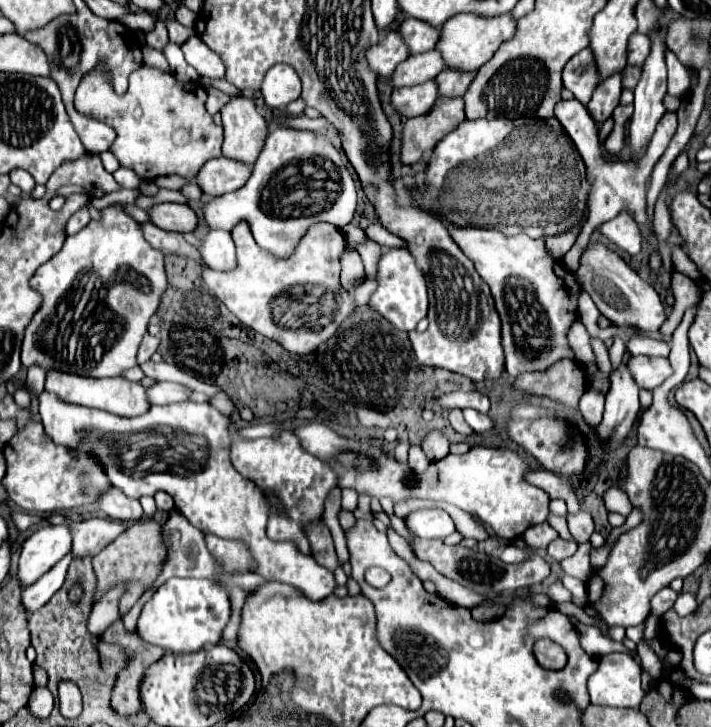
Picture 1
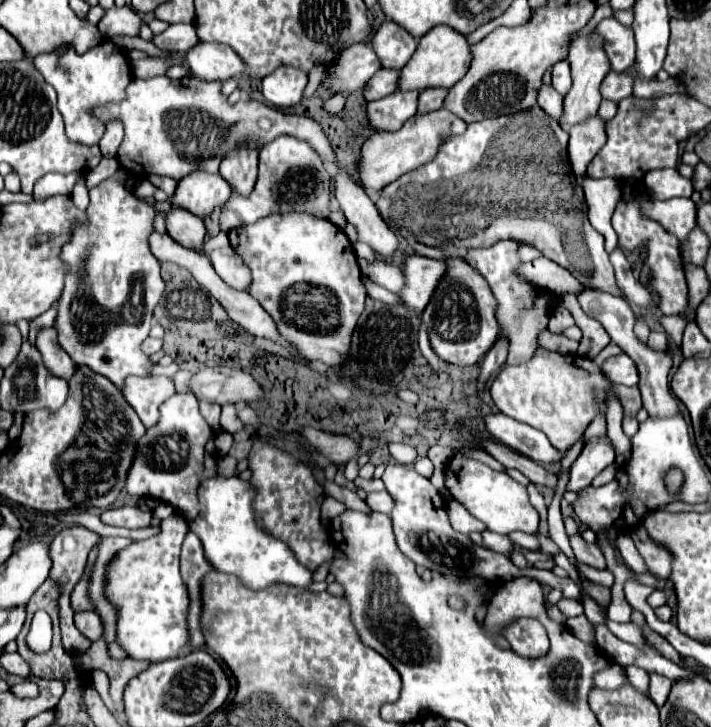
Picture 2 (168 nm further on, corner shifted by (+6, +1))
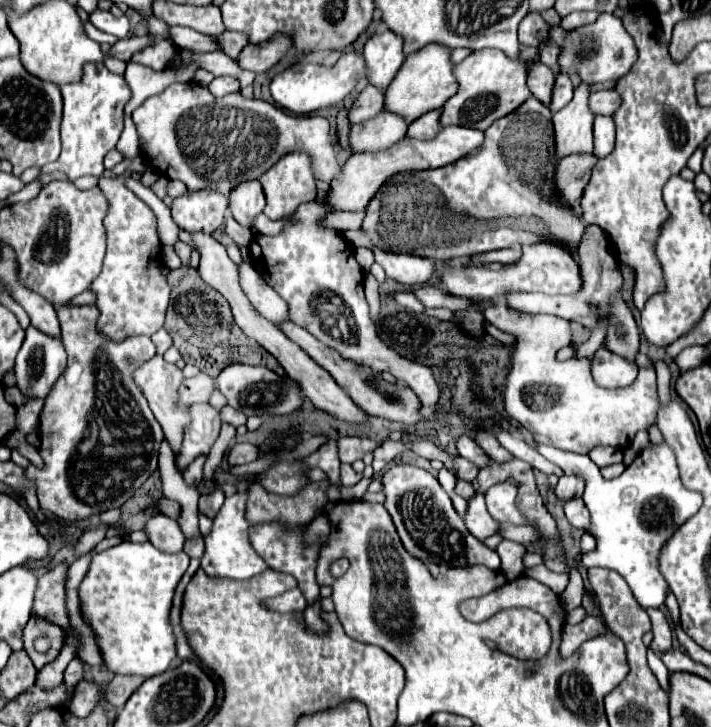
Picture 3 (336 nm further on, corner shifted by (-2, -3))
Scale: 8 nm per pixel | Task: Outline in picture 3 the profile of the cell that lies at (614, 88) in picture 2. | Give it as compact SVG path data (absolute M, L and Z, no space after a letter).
M599 90L599 92L593 92L589 98L589 108L595 114L613 116L619 106L621 106L621 96L617 90Z

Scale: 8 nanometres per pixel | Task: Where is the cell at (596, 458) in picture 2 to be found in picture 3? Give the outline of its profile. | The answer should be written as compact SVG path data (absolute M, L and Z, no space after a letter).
M563 474L555 486L555 494L559 500L581 496L583 490L585 490L585 482L579 476L567 476L567 474Z

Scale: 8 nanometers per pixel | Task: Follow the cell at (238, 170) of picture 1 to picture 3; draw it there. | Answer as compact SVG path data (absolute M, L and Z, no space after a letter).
M217 190L185 192L171 204L173 220L187 232L213 234L225 220L229 208L229 196Z

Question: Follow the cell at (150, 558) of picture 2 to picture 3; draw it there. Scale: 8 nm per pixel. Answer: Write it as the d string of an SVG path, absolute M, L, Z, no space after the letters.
M121 542L93 558L81 582L79 596L83 616L97 632L107 670L149 678L175 664L177 652L173 628L169 628L169 608L173 606L173 592L189 563L190 557L185 552L161 552L149 542Z

